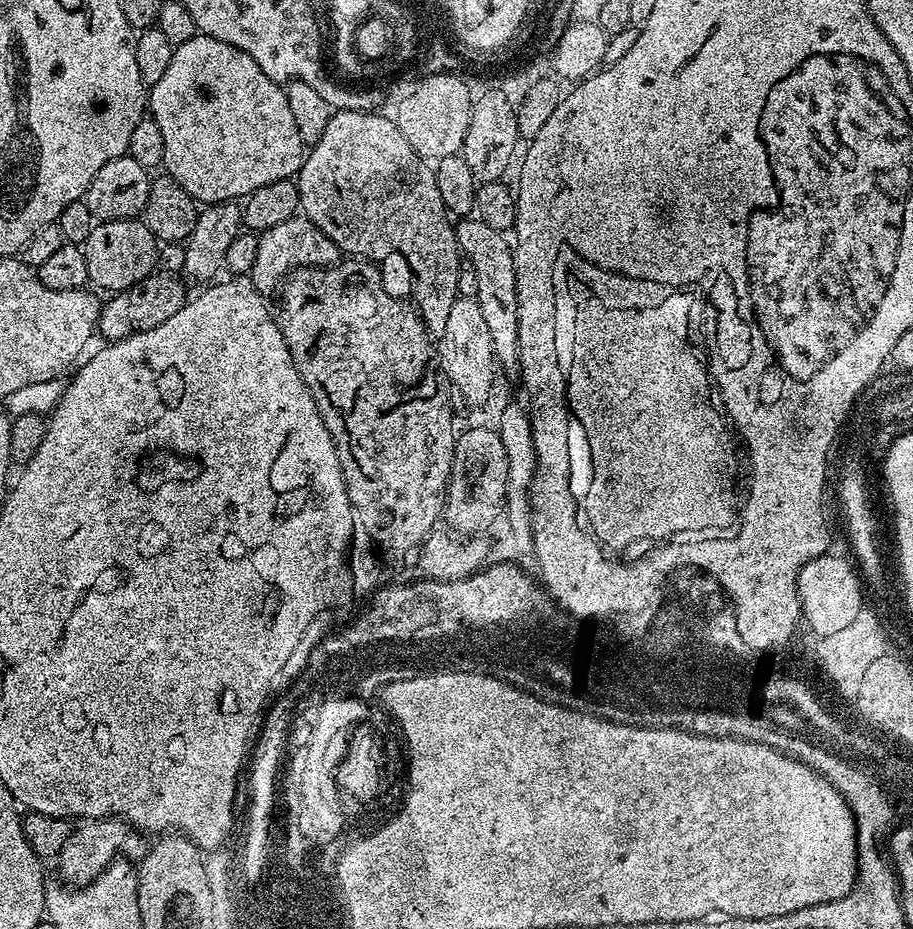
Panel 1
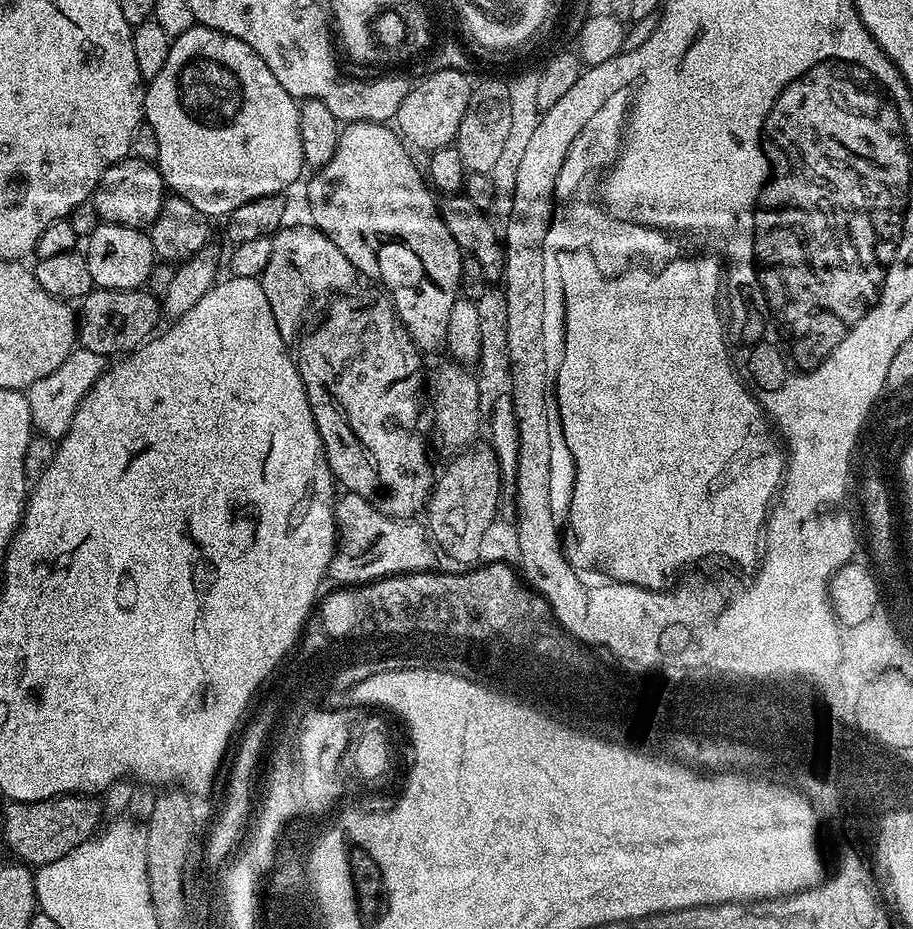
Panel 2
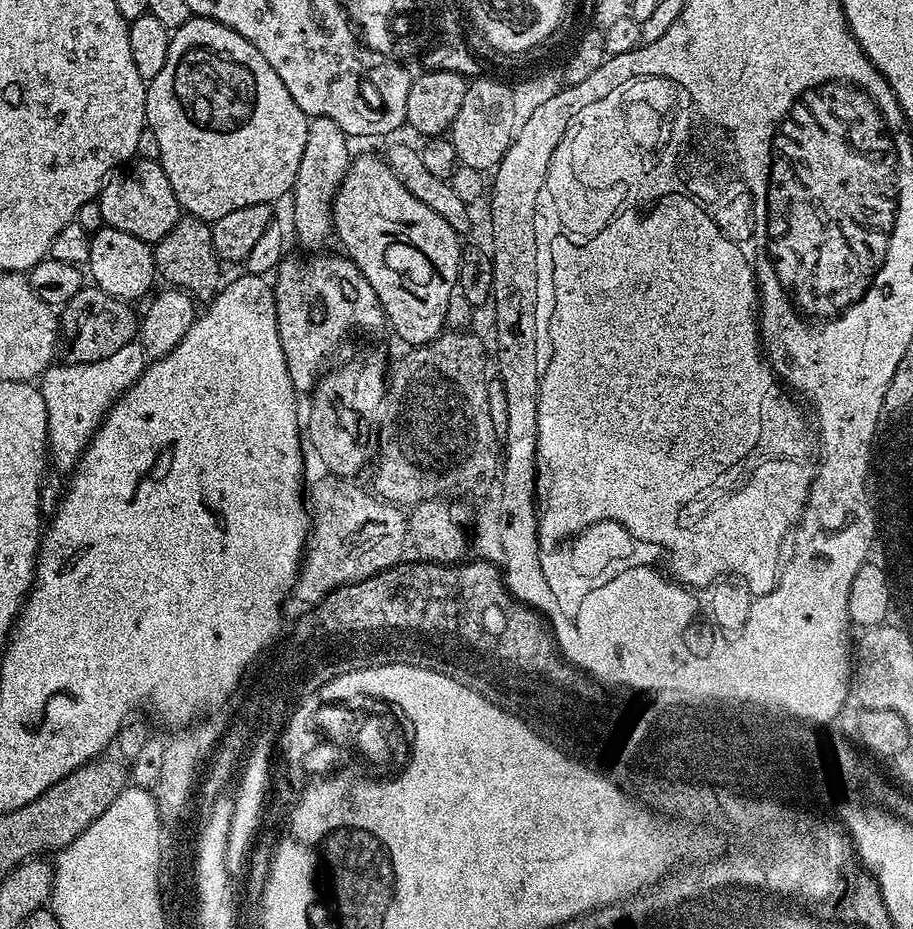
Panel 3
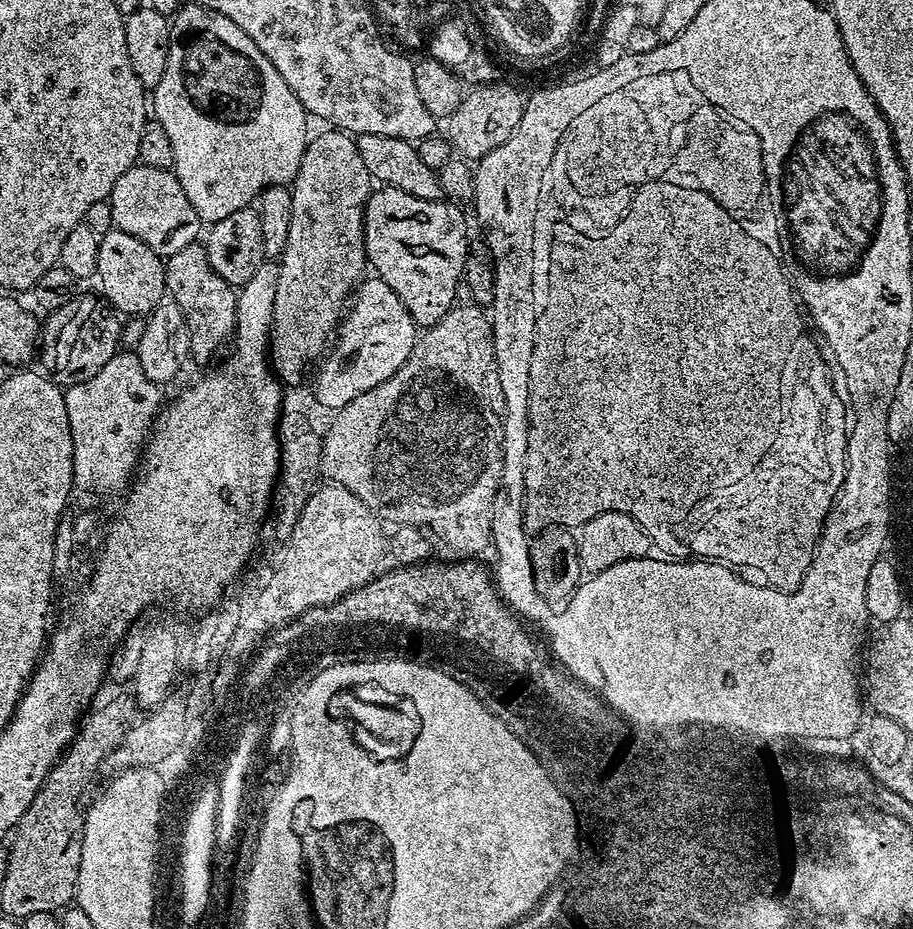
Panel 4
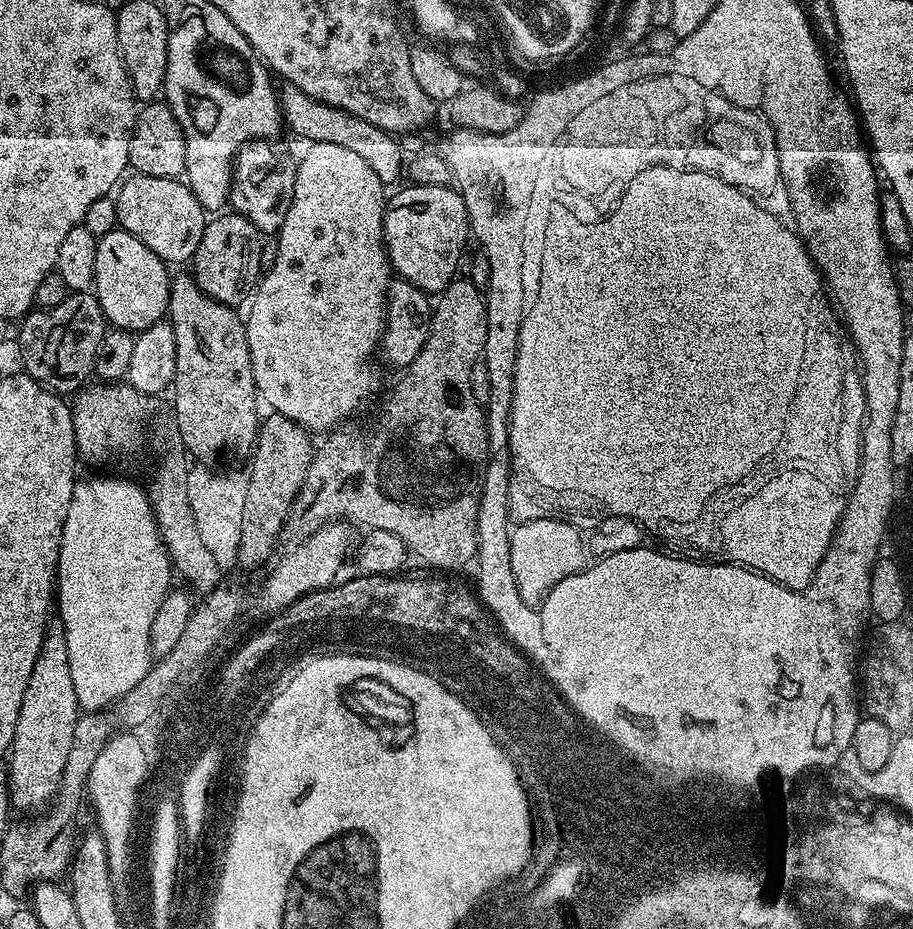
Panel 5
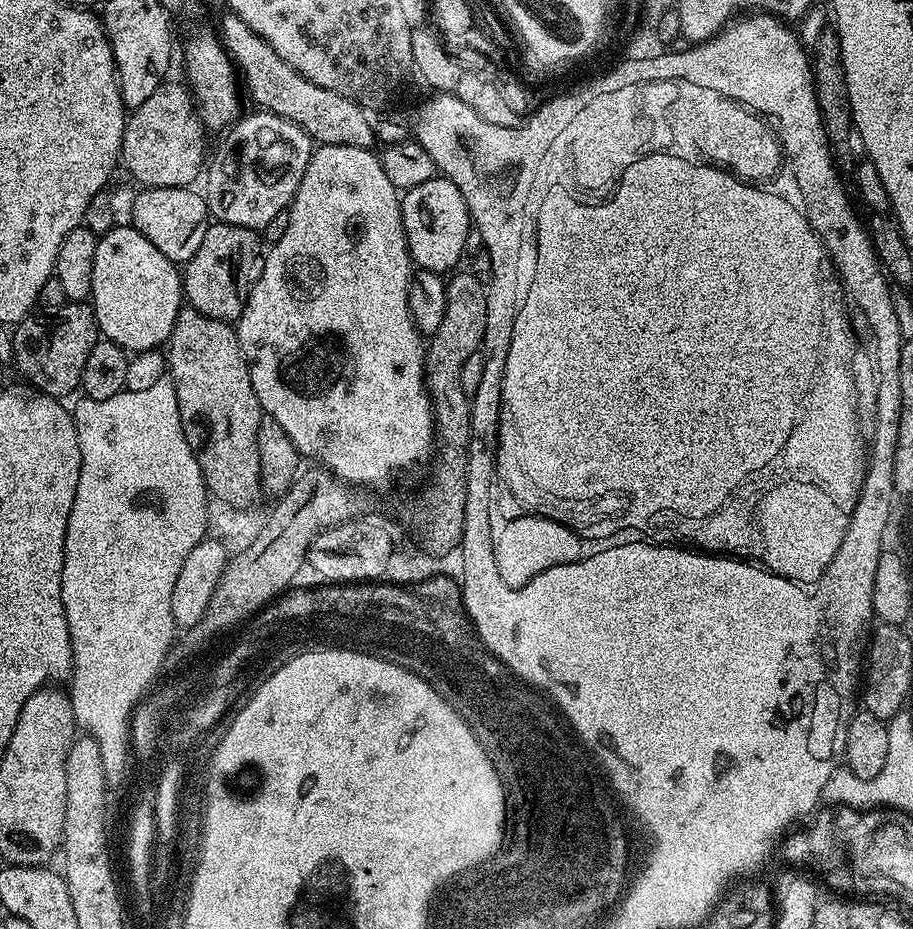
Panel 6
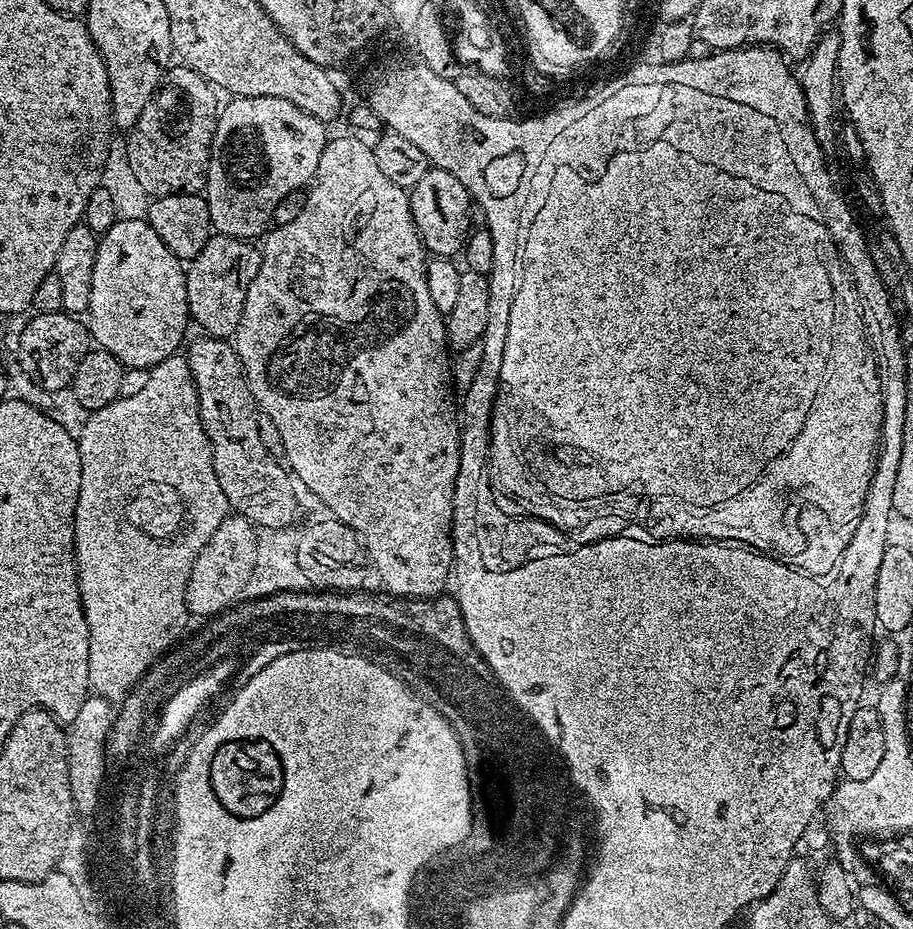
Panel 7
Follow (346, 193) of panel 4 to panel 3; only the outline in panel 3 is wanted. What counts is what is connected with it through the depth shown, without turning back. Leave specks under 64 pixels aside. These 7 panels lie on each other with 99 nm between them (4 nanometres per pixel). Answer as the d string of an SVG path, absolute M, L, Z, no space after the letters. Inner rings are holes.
M311 117L306 134L306 150L302 150L302 162L298 166L296 181L290 193L292 200L292 224L296 227L296 236L305 244L305 249L316 250L327 236L333 235L332 200L340 189L342 178L348 172L349 137L330 118Z

